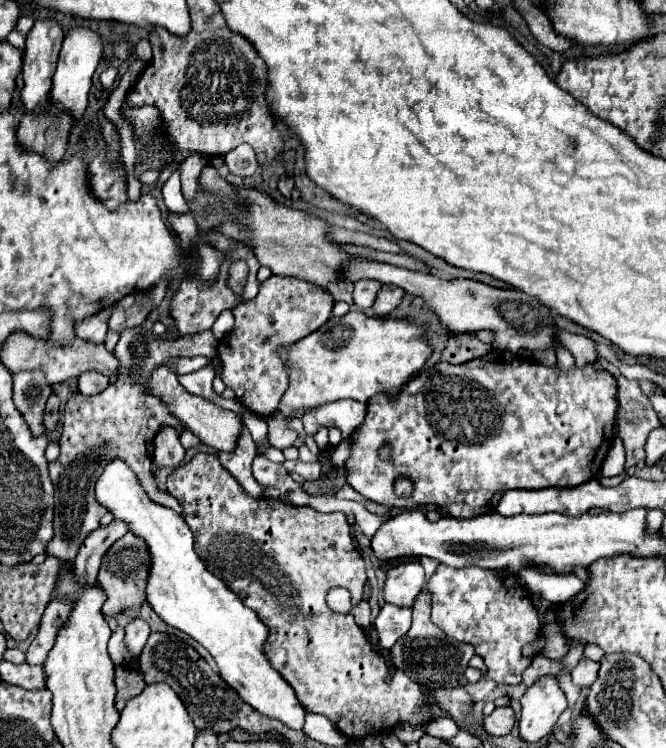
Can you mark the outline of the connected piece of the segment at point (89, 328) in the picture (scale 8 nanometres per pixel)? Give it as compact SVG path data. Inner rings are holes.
M110 309L100 311L88 319L80 319L80 323L76 323L76 336L93 343L104 343L108 331L108 311Z

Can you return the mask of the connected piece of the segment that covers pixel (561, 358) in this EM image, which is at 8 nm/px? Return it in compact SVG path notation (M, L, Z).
M558 347L556 349L556 357L558 357L558 367L560 369L566 369L568 371L568 367L574 367L576 365L572 353L568 349L564 349L564 347Z

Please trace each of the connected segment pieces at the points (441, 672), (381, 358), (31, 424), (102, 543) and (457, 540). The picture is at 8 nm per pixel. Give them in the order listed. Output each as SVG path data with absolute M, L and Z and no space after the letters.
M424 589L414 599L414 617L410 631L396 641L396 645L390 651L392 663L396 669L404 671L412 681L416 681L426 691L436 691L444 687L456 687L460 683L460 677L464 675L470 657L474 655L474 649L468 643L460 643L444 635L432 621L430 621L430 595Z
M348 311L344 317L330 317L326 325L322 325L318 331L310 333L306 339L300 339L294 343L288 351L290 359L290 387L288 393L284 393L278 415L284 415L286 419L292 417L294 409L314 409L318 405L324 405L326 401L338 401L338 399L354 399L360 403L366 403L376 393L384 393L386 397L396 397L402 387L410 381L412 375L416 375L426 361L430 359L434 347L426 343L426 327L414 325L410 319L378 319L368 317L362 311Z
M40 369L36 371L20 371L14 375L14 405L24 415L28 429L34 437L44 435L44 407L48 397L52 395L52 385L44 379Z
M112 521L108 527L100 527L100 529L92 531L92 535L88 535L88 539L82 543L82 547L74 559L74 565L76 565L74 573L76 573L76 579L80 579L80 583L84 583L84 587L88 587L88 583L96 583L100 561L102 561L104 553L124 533L128 533L126 523Z
M646 509L600 515L586 513L582 517L568 517L562 513L502 517L500 513L486 513L472 519L442 517L436 523L430 523L422 511L402 511L380 525L372 537L372 551L380 561L426 555L450 567L478 565L516 573L528 561L546 563L558 571L588 567L600 557L614 557L616 547L636 547L644 541Z

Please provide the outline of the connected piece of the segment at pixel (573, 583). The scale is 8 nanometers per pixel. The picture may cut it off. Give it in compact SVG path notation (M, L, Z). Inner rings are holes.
M520 569L518 577L530 593L540 591L552 603L564 603L584 591L584 581L576 575L542 575L532 569Z

